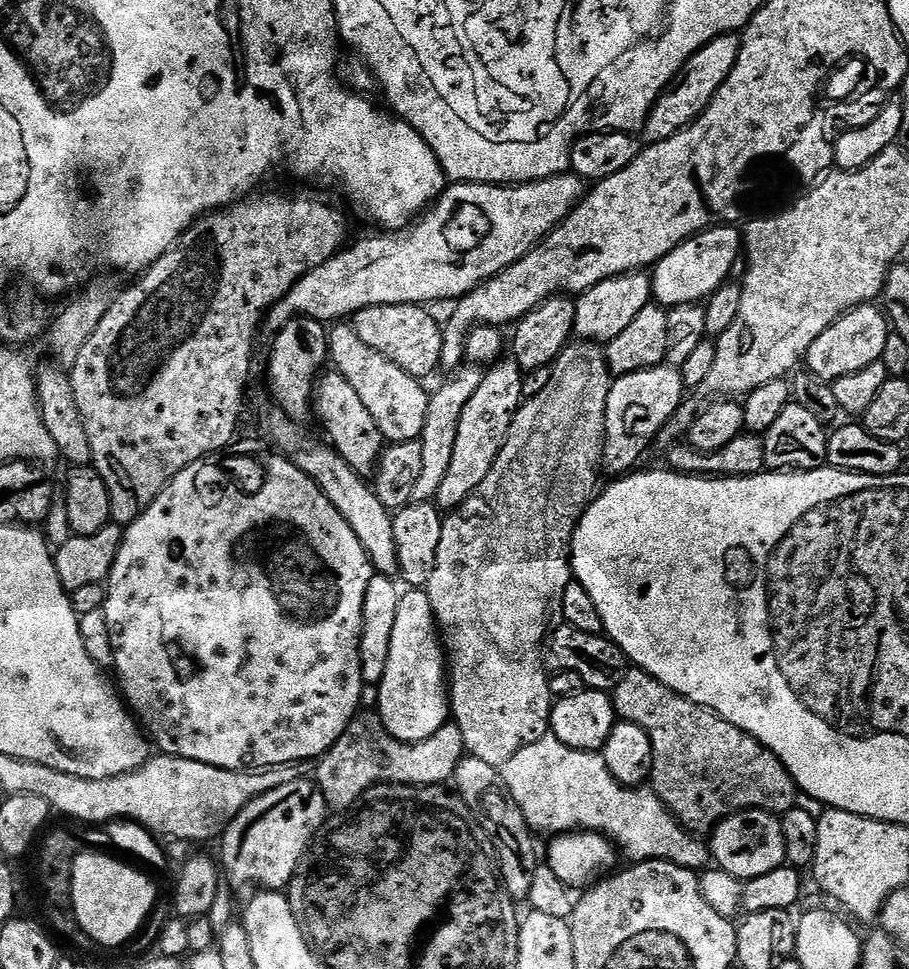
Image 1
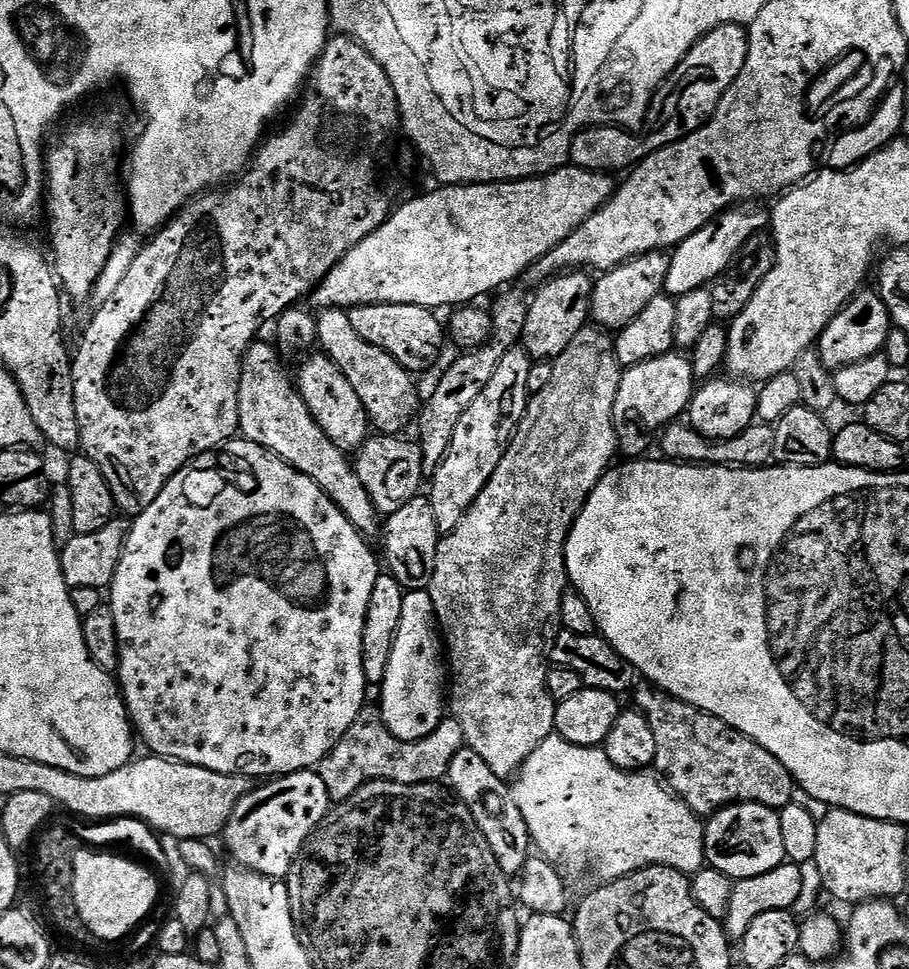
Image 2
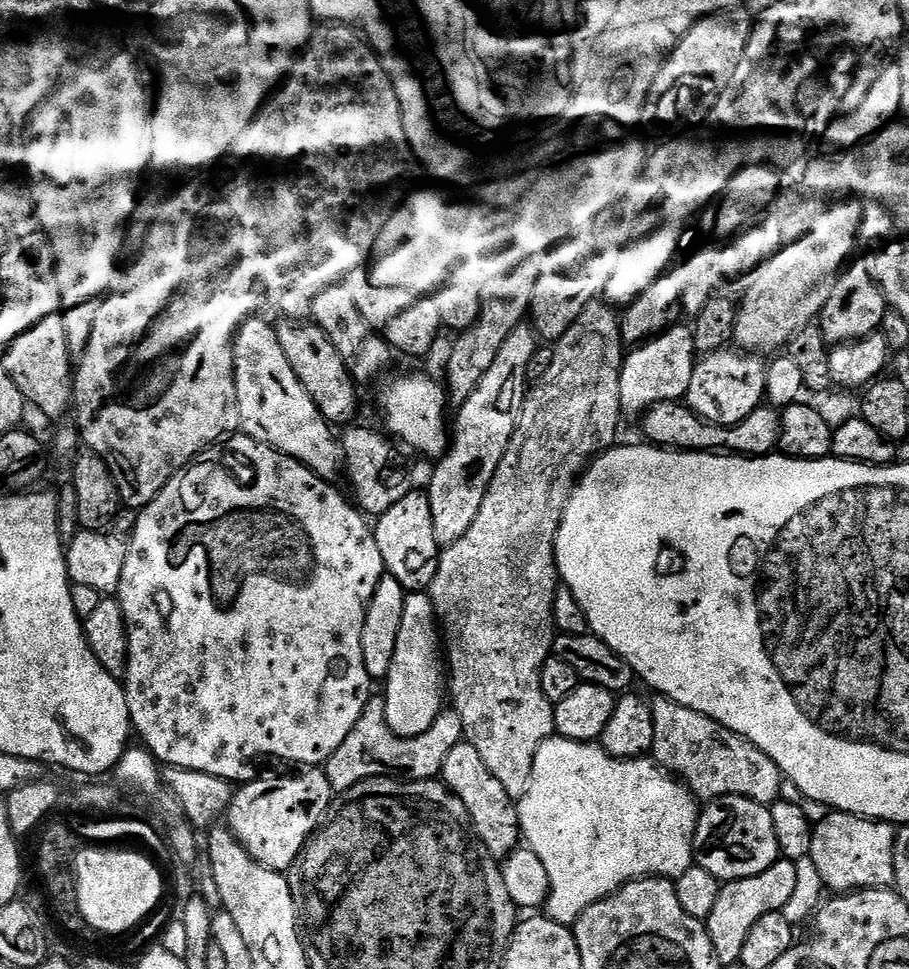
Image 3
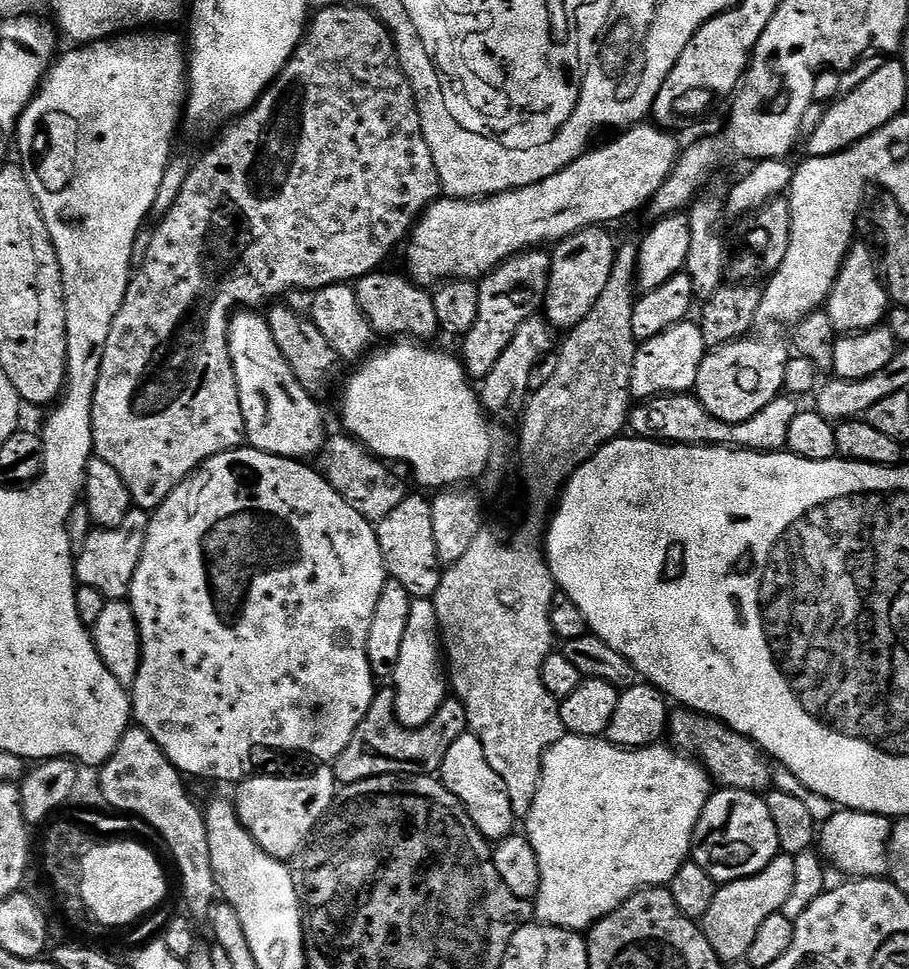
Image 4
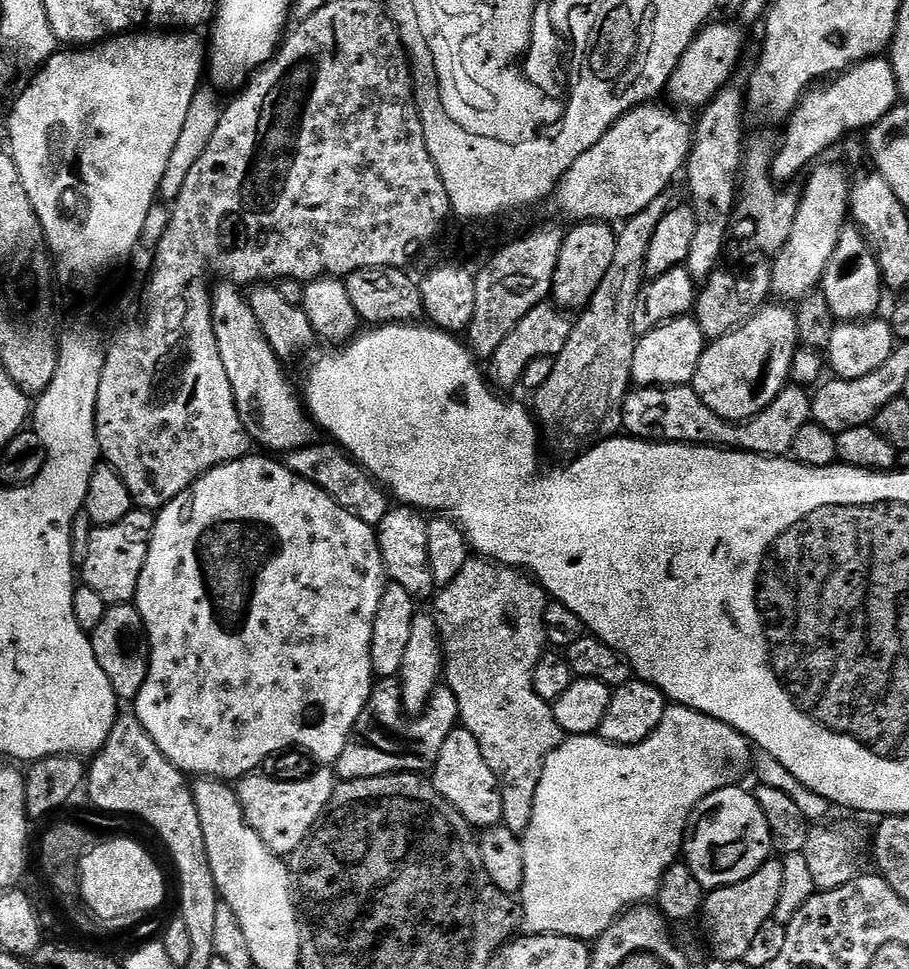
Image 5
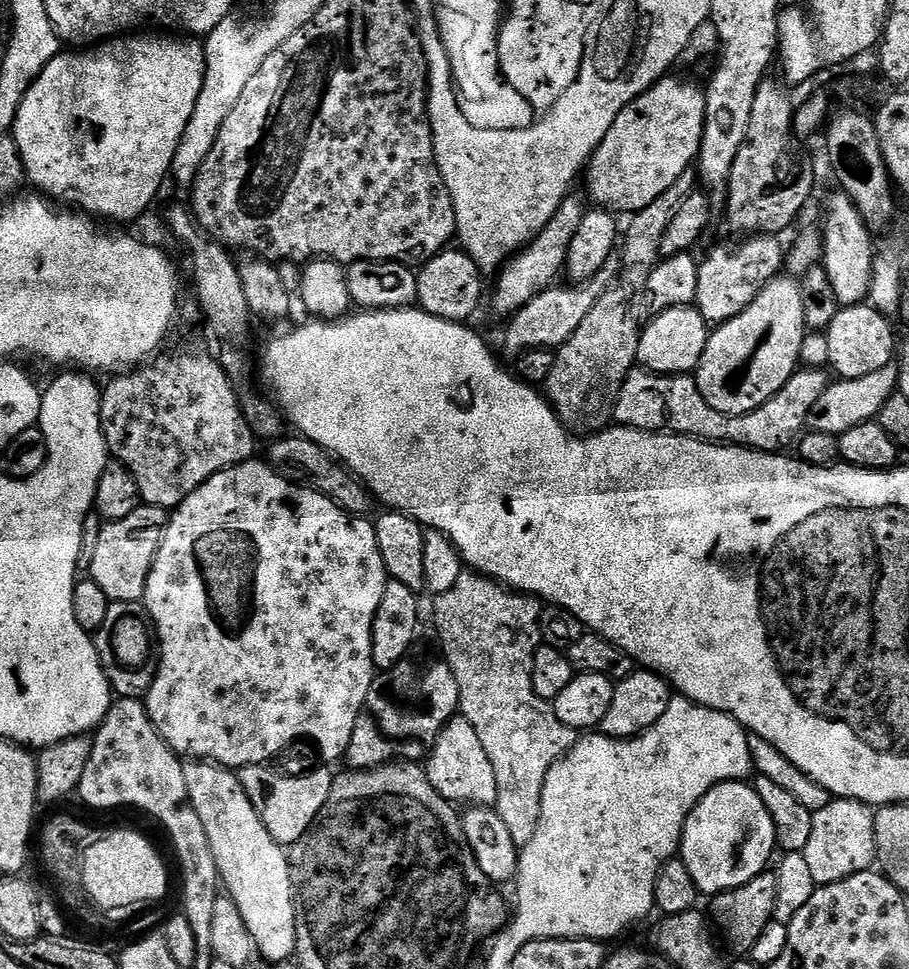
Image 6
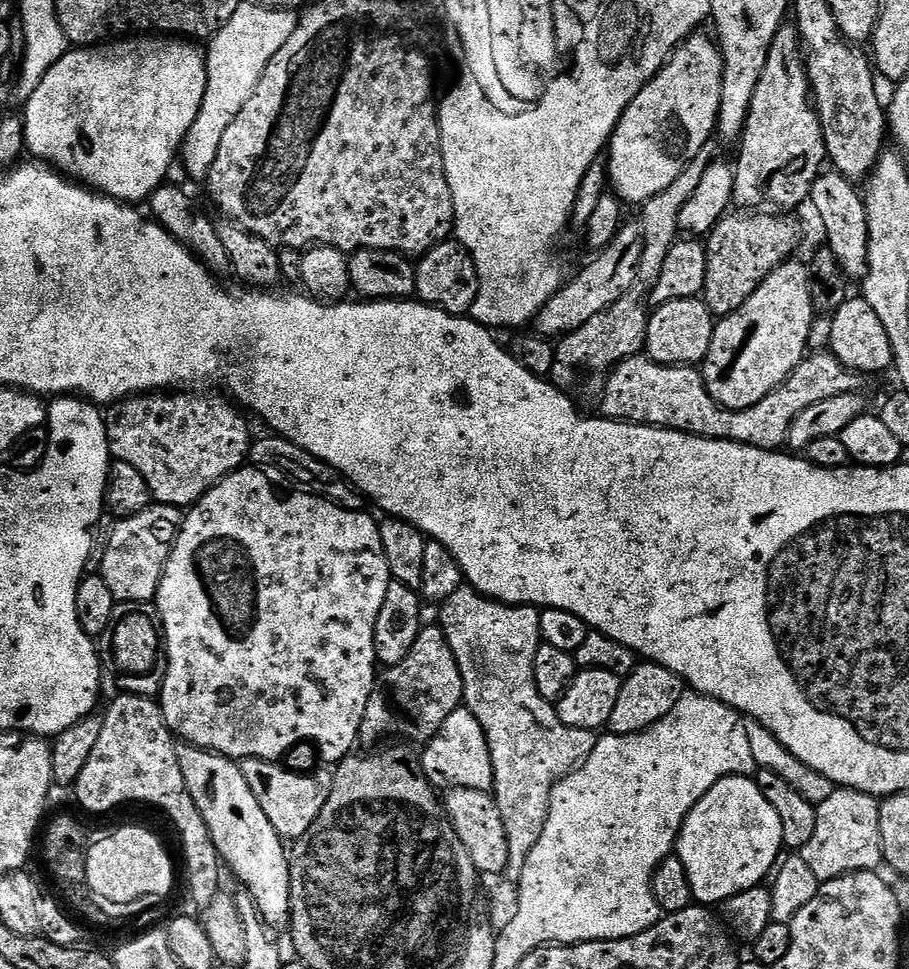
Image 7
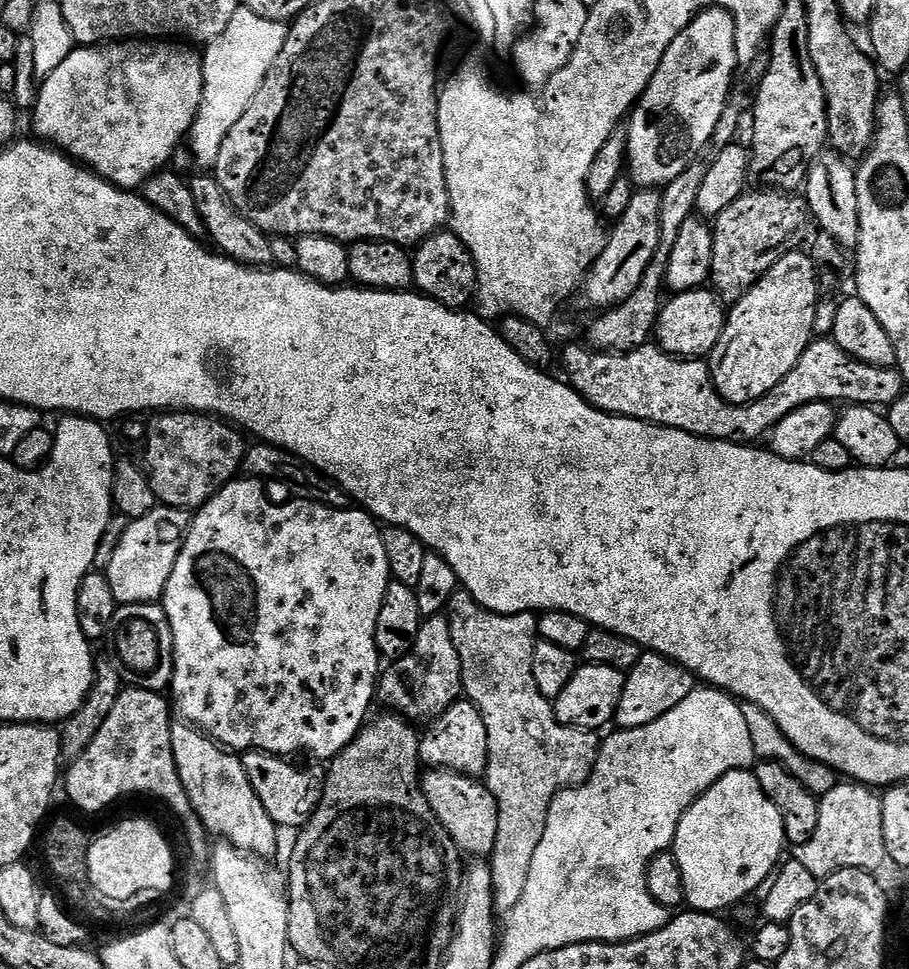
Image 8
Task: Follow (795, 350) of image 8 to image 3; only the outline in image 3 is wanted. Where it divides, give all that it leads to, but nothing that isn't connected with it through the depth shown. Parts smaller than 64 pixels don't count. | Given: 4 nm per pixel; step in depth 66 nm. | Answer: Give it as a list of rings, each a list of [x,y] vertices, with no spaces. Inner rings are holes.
[[[725,350],[713,352],[711,356],[703,357],[697,363],[694,374],[690,378],[688,395],[686,397],[687,407],[692,409],[702,419],[708,420],[711,424],[730,427],[746,419],[756,408],[761,407],[768,390],[768,369],[765,361],[756,354],[741,354],[736,350]]]

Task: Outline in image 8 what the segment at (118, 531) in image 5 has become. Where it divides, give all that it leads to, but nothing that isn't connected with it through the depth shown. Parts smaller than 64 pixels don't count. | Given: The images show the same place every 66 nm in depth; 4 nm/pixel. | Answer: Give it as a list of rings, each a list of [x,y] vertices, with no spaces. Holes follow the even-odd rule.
[[[158,506],[150,514],[131,521],[120,541],[112,548],[106,575],[108,589],[114,594],[117,605],[150,604],[161,599],[165,582],[173,570],[180,553],[180,545],[186,531],[186,516],[179,508]]]

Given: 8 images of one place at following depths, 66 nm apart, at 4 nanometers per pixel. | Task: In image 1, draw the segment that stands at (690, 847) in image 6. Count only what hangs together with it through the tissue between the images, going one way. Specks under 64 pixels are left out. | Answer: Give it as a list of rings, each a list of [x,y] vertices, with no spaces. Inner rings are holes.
[[[759,810],[735,812],[712,829],[710,856],[715,867],[734,874],[742,882],[753,880],[768,871],[774,871],[785,863],[782,826],[779,819],[771,812]]]

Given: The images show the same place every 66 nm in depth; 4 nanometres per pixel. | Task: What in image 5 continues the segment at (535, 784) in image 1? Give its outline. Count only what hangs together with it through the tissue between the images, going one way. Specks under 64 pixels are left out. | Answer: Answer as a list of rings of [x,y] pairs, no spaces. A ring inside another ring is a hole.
[[[684,704],[669,706],[664,712],[662,722],[648,735],[647,740],[643,740],[640,744],[611,744],[610,741],[603,740],[599,734],[565,738],[545,759],[541,781],[538,782],[537,793],[534,796],[534,814],[530,820],[530,826],[522,833],[526,874],[524,875],[524,885],[521,886],[518,893],[518,899],[524,908],[523,931],[534,936],[558,934],[592,942],[628,909],[651,901],[660,891],[660,883],[666,870],[670,870],[670,866],[681,859],[682,849],[686,843],[686,833],[689,831],[690,821],[693,819],[698,805],[719,788],[735,785],[739,781],[736,779],[744,771],[749,771],[753,757],[753,745],[741,732],[734,730],[718,718],[702,714]]]

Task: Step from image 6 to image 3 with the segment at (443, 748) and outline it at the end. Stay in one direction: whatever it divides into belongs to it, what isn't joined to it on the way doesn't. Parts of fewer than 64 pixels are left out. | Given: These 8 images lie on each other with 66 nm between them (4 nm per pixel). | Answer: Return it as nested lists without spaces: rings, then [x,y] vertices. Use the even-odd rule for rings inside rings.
[[[461,742],[454,746],[454,750],[450,750],[450,755],[444,763],[442,780],[448,791],[460,799],[462,806],[466,806],[472,819],[472,827],[476,829],[476,836],[486,846],[489,854],[497,858],[506,858],[521,847],[520,809],[517,801],[487,769],[486,763],[472,744]]]

